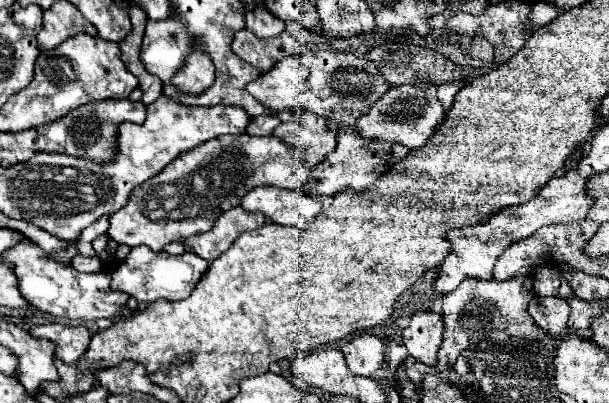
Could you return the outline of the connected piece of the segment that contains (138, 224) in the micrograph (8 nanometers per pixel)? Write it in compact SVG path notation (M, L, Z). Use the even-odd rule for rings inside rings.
M224 135L202 143L200 147L180 155L160 175L136 187L126 207L110 215L106 235L116 243L130 247L146 245L152 251L162 251L164 245L182 241L184 237L212 229L220 213L236 207L252 187L274 185L282 189L302 189L310 177L304 167L302 153L288 149L278 137L252 137L252 135ZM192 177L196 177L196 195L192 195ZM232 181L232 185L228 185Z

